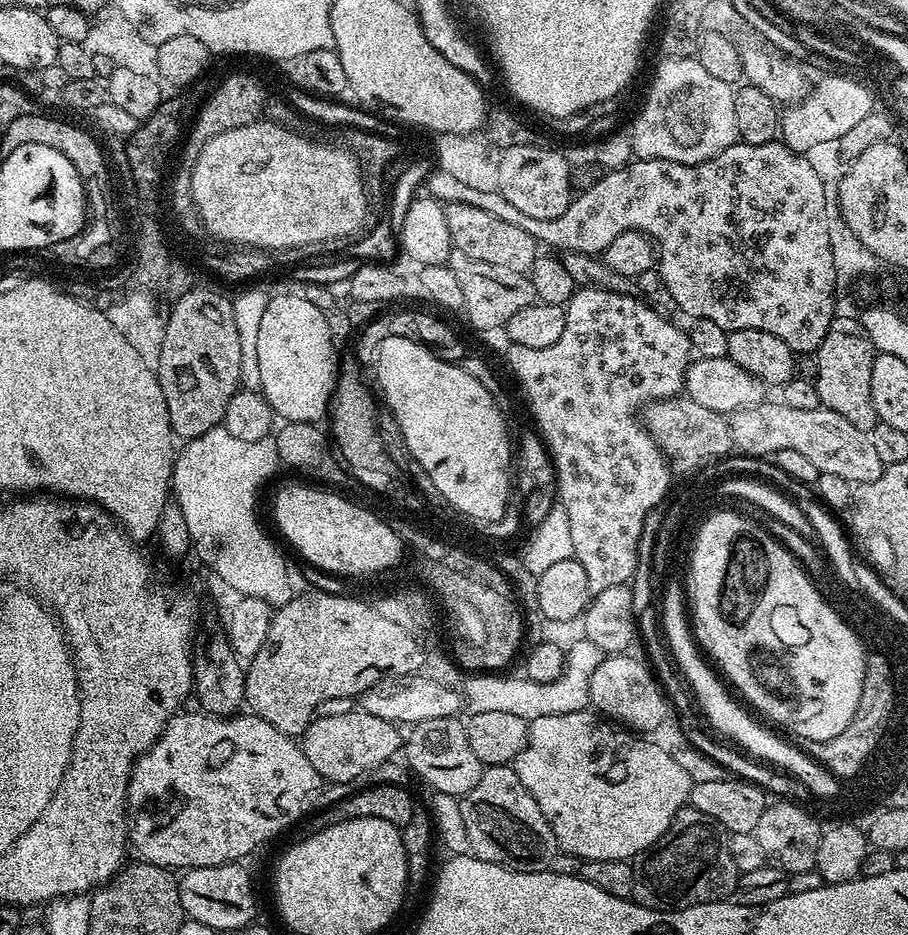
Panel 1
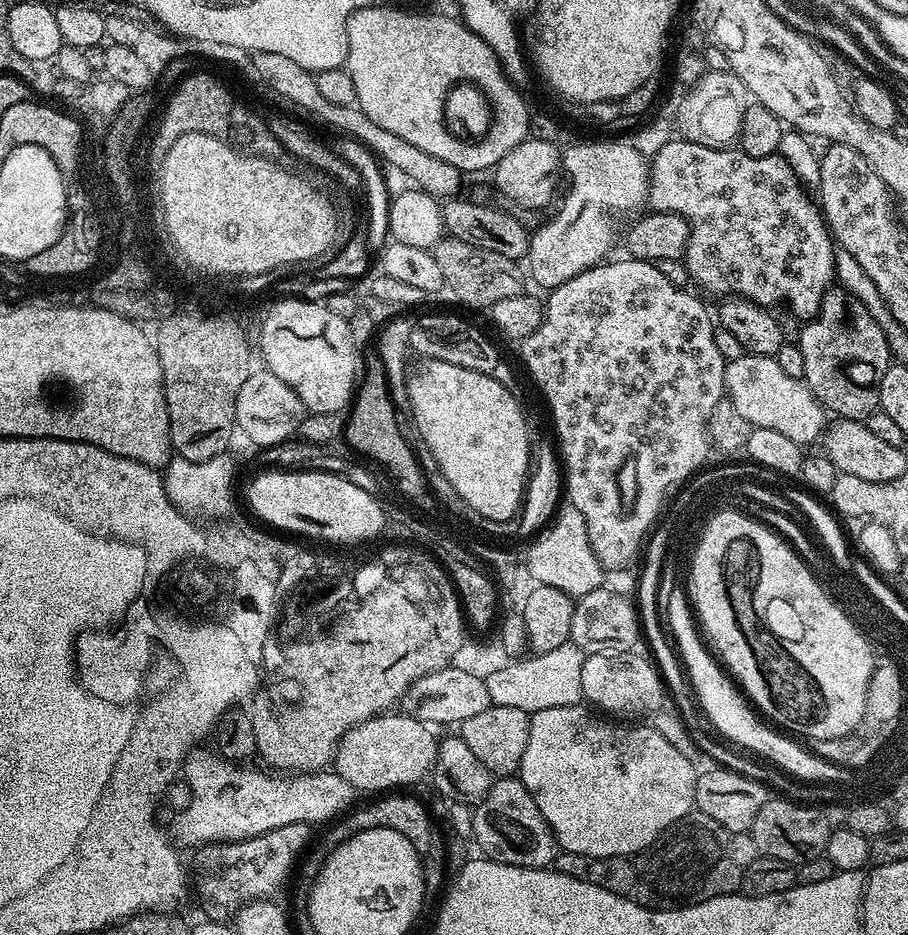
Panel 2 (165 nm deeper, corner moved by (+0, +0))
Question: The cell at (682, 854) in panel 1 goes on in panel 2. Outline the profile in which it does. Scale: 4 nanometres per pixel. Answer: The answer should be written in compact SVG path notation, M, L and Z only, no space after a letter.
M693 810L671 824L649 848L639 853L635 899L644 908L686 908L715 896L730 896L742 888L742 869L730 858L724 828L706 814Z

